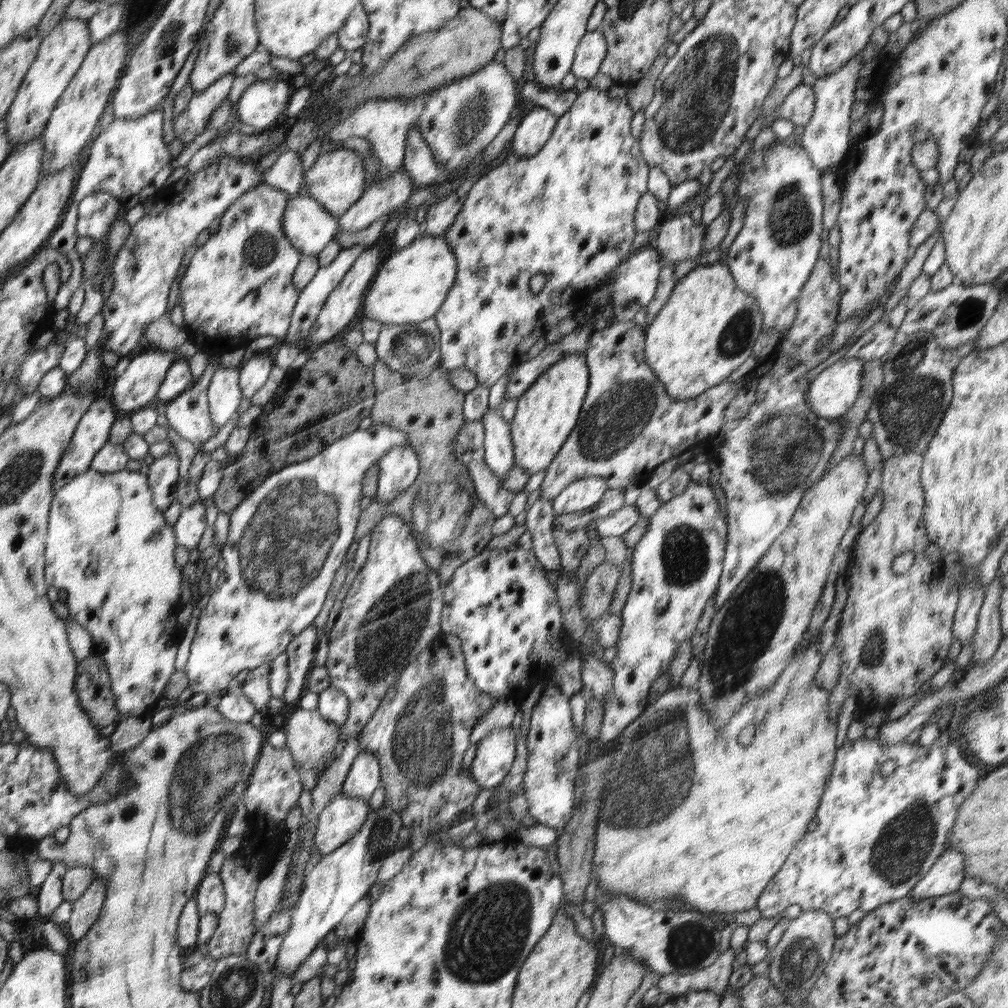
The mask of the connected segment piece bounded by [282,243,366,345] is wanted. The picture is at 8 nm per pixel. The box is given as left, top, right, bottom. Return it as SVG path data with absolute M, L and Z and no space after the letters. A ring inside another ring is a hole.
M358 243L352 247L342 248L328 266L319 267L314 278L300 291L291 316L290 329L282 343L290 345L300 340L307 340L309 330L324 306L324 302L327 301L327 296L340 284L365 248L366 246L358 245Z

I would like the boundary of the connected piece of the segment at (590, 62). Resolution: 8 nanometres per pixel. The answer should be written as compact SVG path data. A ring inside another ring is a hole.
M598 28L587 32L578 43L571 72L581 79L591 79L599 74L600 66L607 54L607 42Z

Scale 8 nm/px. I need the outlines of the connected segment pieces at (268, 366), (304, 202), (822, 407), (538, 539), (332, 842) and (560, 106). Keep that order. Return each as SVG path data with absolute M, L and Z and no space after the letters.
M261 353L251 357L242 367L239 366L239 384L243 388L244 399L252 399L252 396L264 386L273 366L275 361Z
M308 194L290 199L284 212L283 232L303 257L318 255L328 242L332 242L338 229L339 218L328 213L318 200Z
M839 359L824 369L807 389L806 404L822 420L840 420L854 405L863 380L862 359Z
M539 497L525 516L526 530L532 534L533 554L546 569L556 571L561 566L561 558L553 536L553 522L557 514L553 501Z
M335 796L319 814L315 830L315 848L322 856L347 843L367 819L369 799Z
M522 81L518 92L520 101L530 100L532 106L547 108L550 114L555 114L560 118L565 112L570 110L577 97L577 90L563 89L561 87L552 87L550 89L541 89L534 82Z

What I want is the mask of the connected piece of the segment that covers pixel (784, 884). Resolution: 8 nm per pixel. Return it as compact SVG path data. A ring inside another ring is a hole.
M947 730L940 732L939 737L930 748L921 746L918 742L898 744L879 744L877 736L868 738L864 735L857 740L845 740L843 746L835 754L833 771L829 776L824 794L820 799L817 808L816 818L818 826L814 831L808 831L792 849L792 854L788 855L781 869L772 877L769 884L764 888L756 908L760 911L763 918L770 919L784 912L788 907L797 904L802 907L802 913L809 911L822 910L833 920L840 917L849 917L855 910L860 910L865 914L876 911L880 904L892 903L906 895L918 884L922 877L930 870L930 867L936 862L936 859L945 852L947 848L948 833L954 824L954 819L958 814L959 808L963 805L967 796L976 788L976 783L982 778L980 766L970 763L966 758L966 753L962 754L962 744L952 737ZM886 760L895 760L897 767L894 772L888 776L882 776L880 768Z

